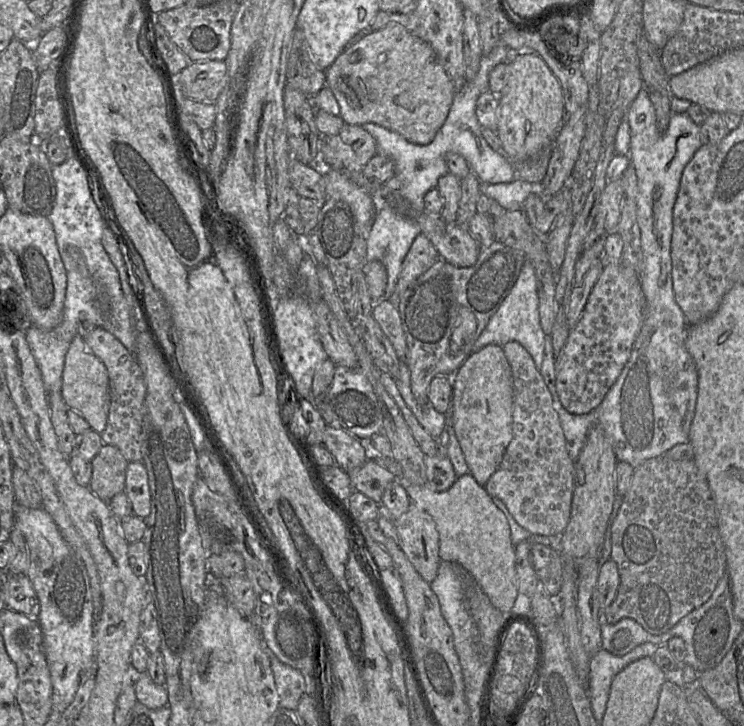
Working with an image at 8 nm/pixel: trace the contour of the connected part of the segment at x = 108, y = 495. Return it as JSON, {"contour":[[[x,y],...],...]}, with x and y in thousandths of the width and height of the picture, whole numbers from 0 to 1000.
{"contour":[[[138,612],[122,635],[121,676],[147,693],[156,680],[167,676],[172,638],[157,616]]]}

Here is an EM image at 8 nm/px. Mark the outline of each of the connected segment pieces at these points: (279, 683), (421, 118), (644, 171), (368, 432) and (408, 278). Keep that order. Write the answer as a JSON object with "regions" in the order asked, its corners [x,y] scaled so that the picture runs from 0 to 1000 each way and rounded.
{"regions":[[[[364,902],[364,920],[376,960],[376,975],[398,978],[410,955],[410,934],[403,924]]],[[[531,32],[489,48],[466,67],[461,67],[437,96],[438,117],[448,127],[465,171],[504,169],[536,183],[555,198],[578,197],[595,172],[612,129],[612,118],[590,87],[582,66],[566,52]]],[[[867,118],[845,146],[843,167],[847,176],[845,219],[856,241],[855,300],[863,342],[860,388],[867,408],[860,456],[835,515],[808,556],[792,570],[770,572],[755,559],[747,539],[742,470],[735,463],[726,515],[743,548],[743,561],[750,570],[769,636],[777,632],[792,595],[808,588],[823,612],[829,635],[843,636],[853,646],[868,634],[925,607],[934,570],[938,514],[922,479],[925,448],[905,404],[902,328],[905,287],[917,237],[944,197],[940,191],[941,172],[933,169],[923,154],[903,156],[897,178],[887,183]]],[[[452,504],[446,528],[430,547],[422,548],[422,559],[431,570],[440,587],[458,590],[480,605],[497,605],[501,599],[515,595],[515,572],[507,544],[491,515],[480,508]]],[[[563,322],[555,332],[546,350],[535,388],[528,405],[530,419],[543,401],[569,376],[578,371],[589,358],[590,350],[578,331],[569,322]]]]}

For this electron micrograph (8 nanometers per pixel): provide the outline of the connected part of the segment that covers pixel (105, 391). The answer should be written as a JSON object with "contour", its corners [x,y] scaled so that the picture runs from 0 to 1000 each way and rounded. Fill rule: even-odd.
{"contour":[[[101,461],[87,489],[82,545],[91,563],[108,569],[121,590],[136,598],[144,584],[148,543],[147,521],[138,499],[114,475],[112,466]]]}

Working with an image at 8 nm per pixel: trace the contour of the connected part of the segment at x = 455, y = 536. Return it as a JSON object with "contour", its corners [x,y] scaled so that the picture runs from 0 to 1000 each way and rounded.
{"contour":[[[528,631],[507,635],[538,664],[552,693],[582,715],[589,733],[591,771],[618,778],[668,839],[676,844],[685,843],[696,820],[692,752],[687,747],[685,726],[679,709],[665,697],[652,672],[629,652],[614,657],[601,676],[585,678],[577,672],[574,657],[570,668],[555,668],[540,661],[539,640]]]}

